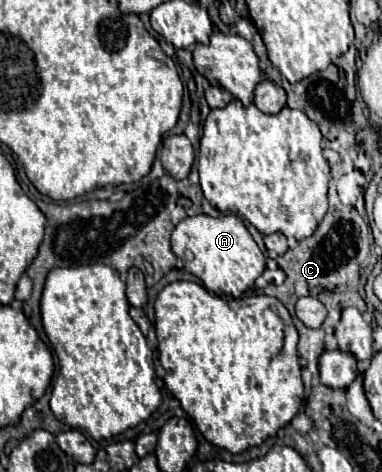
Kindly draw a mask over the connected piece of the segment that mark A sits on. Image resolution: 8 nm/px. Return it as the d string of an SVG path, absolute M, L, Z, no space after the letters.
M193 215L193 217L185 217L175 231L171 233L171 251L183 261L183 267L201 279L201 283L205 285L207 291L219 295L219 297L241 297L247 289L253 287L255 279L263 273L265 269L265 255L261 253L261 249L257 247L257 243L253 241L251 233L247 231L247 227L243 225L243 221L237 215L221 215L221 217L209 217L209 215Z

